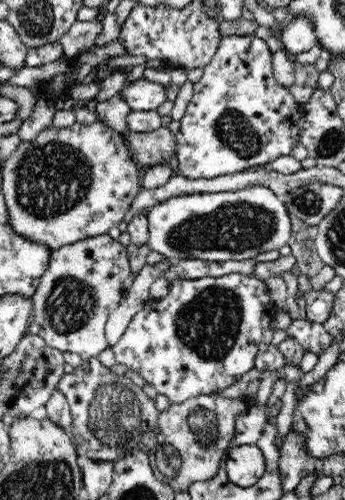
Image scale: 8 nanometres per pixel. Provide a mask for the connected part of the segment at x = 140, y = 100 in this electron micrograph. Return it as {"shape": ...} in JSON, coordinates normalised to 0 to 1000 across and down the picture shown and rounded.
{"shape":[[[414,154],[362,170],[351,182],[351,196],[374,208],[383,222],[455,220],[475,202],[484,202],[478,176],[470,168]]]}

